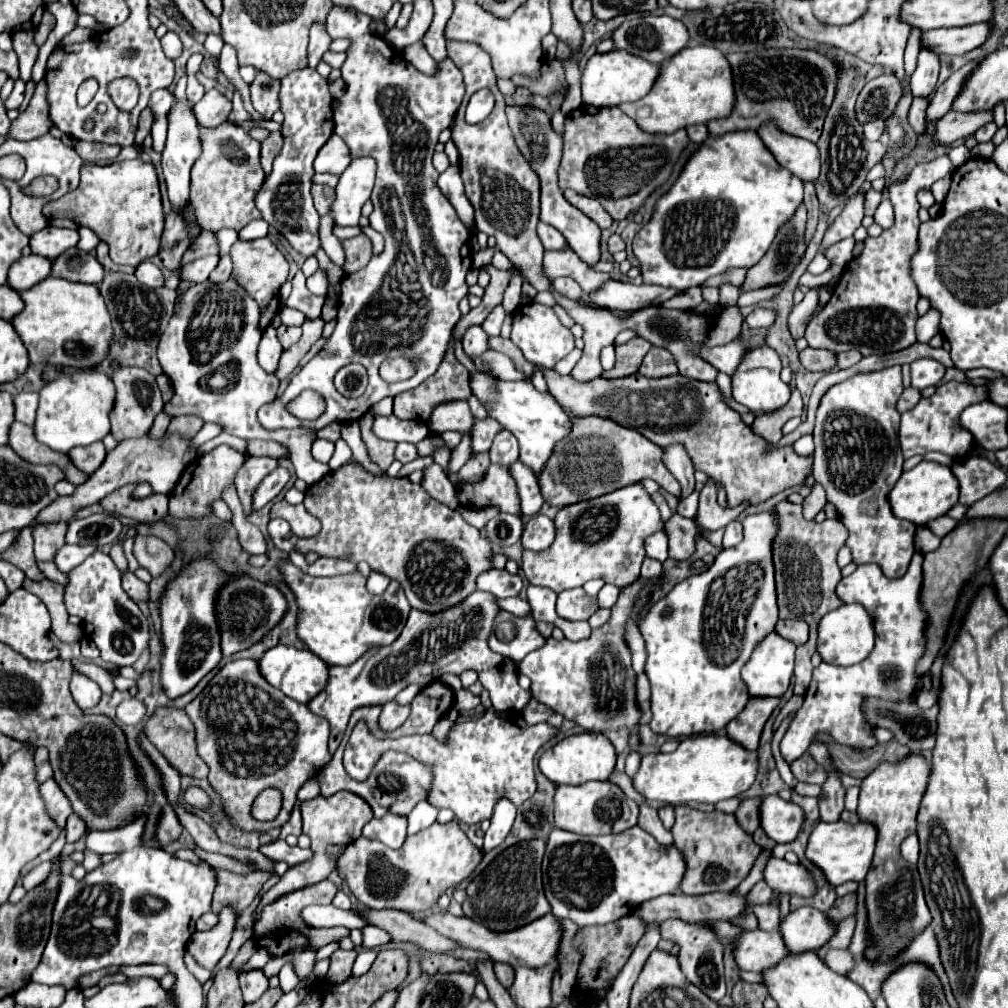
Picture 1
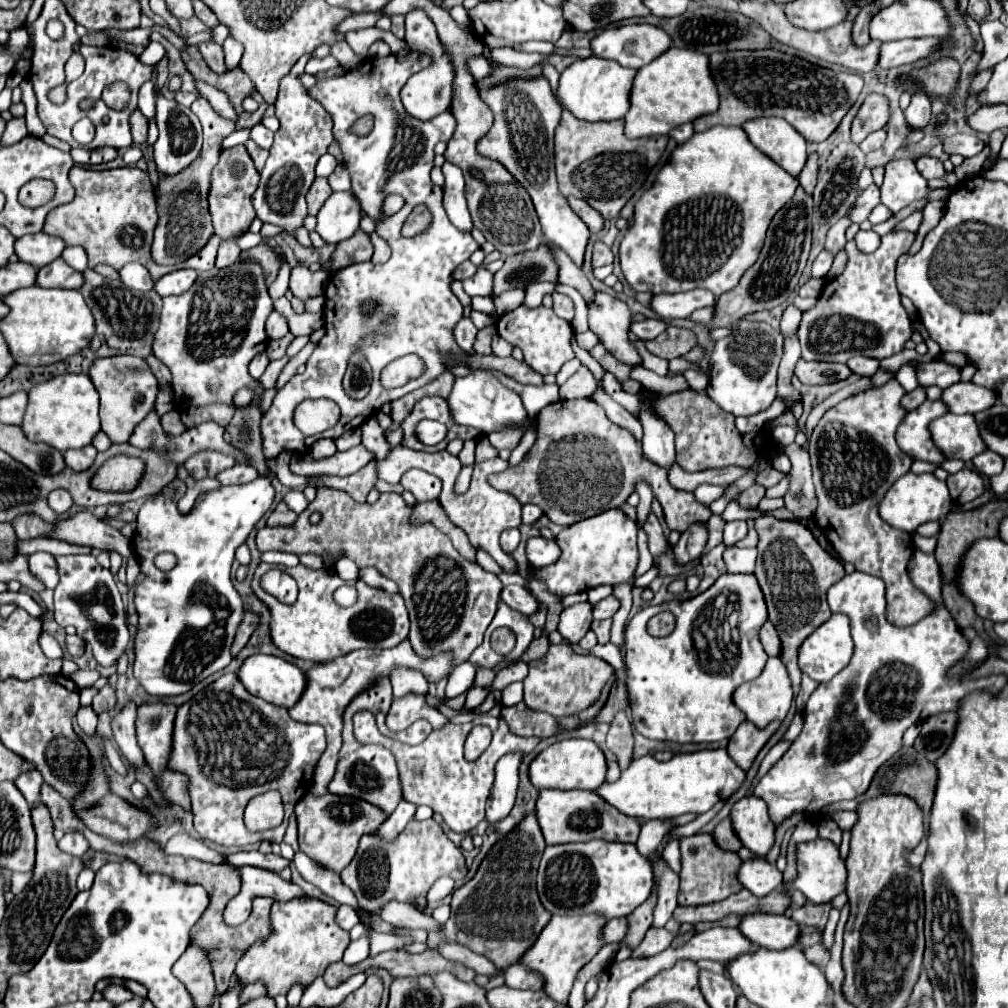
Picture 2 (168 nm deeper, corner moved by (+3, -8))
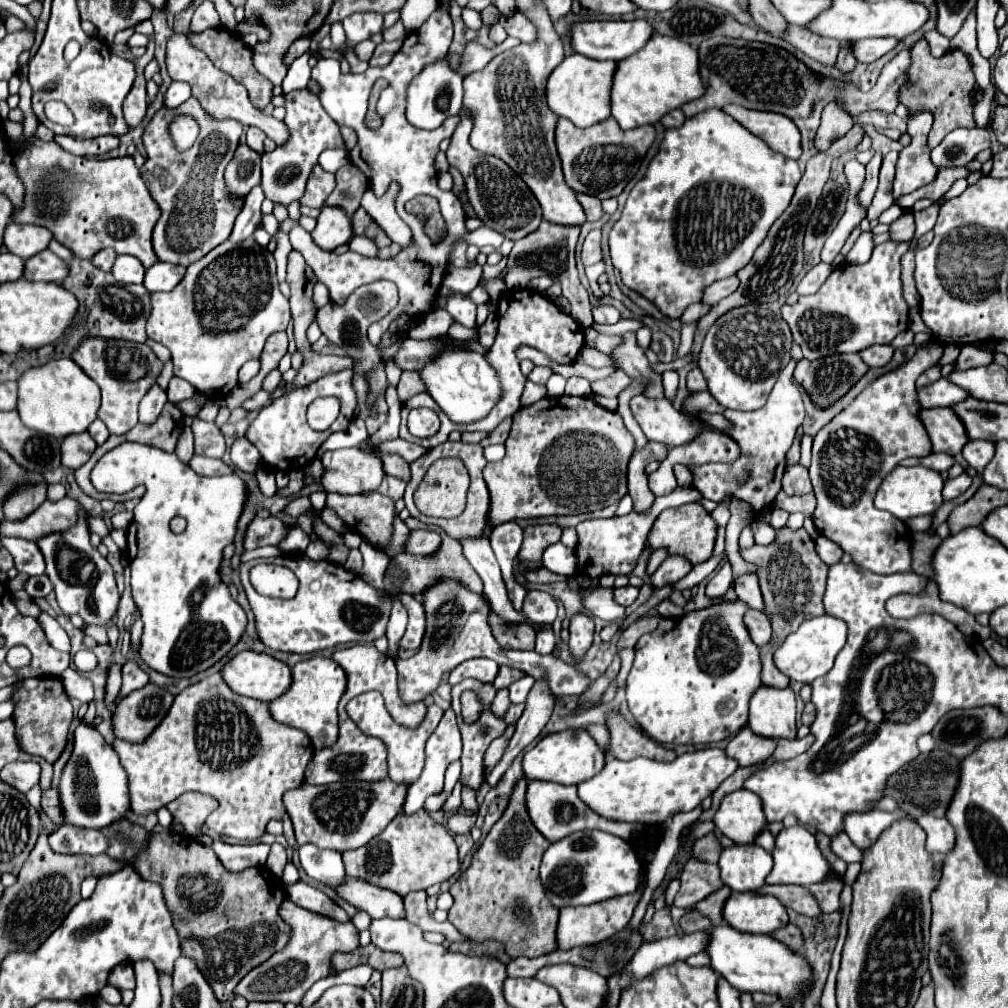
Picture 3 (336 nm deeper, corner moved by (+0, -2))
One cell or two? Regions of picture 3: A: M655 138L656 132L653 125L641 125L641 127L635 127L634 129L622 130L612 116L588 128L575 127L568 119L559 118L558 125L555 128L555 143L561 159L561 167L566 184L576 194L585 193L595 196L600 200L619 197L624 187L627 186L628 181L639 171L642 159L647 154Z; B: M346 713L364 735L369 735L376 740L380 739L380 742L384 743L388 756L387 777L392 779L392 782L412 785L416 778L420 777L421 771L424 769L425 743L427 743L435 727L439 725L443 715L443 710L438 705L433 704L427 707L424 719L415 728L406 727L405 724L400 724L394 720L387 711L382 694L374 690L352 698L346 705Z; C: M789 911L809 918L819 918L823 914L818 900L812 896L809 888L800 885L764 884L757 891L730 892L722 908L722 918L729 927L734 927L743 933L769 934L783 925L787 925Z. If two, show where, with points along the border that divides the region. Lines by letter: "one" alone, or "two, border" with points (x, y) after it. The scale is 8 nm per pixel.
A: one
B: one
C: two, border (756, 892), (773, 894), (788, 911)

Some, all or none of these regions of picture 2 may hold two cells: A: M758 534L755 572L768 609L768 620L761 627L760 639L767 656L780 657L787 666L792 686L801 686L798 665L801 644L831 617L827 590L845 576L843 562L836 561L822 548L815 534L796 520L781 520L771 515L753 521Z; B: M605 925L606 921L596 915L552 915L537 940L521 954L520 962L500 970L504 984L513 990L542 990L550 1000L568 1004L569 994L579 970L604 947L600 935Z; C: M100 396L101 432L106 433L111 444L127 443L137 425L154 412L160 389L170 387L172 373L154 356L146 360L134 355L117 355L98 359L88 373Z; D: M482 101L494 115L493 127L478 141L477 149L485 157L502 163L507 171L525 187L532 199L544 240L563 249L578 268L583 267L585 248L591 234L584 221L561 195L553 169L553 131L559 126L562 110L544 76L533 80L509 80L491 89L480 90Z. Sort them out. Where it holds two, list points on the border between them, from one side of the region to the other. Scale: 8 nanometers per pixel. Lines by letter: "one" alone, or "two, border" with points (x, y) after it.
A: two, border (768, 619), (782, 643), (780, 656)
B: two, border (520, 962), (541, 981), (540, 989)
C: two, border (146, 360), (146, 364), (160, 388)
D: one

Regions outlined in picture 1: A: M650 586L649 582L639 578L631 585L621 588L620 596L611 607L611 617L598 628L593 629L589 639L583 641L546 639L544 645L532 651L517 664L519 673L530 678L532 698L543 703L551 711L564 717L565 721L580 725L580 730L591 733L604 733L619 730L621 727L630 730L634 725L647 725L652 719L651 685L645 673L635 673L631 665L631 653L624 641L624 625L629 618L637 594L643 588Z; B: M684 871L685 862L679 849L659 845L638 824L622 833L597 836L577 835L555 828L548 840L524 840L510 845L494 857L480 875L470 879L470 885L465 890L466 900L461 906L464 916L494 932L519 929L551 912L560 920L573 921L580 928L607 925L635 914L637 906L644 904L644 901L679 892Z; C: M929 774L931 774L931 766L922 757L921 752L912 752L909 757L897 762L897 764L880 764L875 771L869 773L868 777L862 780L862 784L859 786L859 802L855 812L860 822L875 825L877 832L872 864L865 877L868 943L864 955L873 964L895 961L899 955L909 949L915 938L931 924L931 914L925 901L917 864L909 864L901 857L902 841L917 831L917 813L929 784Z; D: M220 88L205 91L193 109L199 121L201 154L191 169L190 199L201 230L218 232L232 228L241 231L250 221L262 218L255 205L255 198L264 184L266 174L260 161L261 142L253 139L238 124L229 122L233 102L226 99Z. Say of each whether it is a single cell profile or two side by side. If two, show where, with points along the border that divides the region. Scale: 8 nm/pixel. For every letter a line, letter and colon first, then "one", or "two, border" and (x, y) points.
A: two, border (637, 674), (635, 676), (635, 705), (640, 711), (637, 723)
B: two, border (547, 840), (540, 869), (542, 889), (551, 911)
C: one
D: two, border (228, 122), (222, 122), (214, 127), (201, 127)

